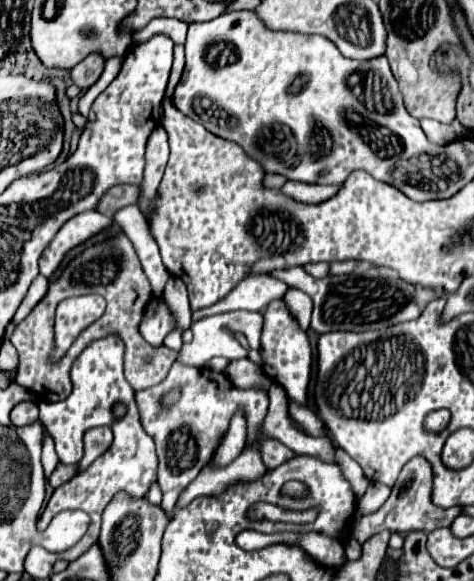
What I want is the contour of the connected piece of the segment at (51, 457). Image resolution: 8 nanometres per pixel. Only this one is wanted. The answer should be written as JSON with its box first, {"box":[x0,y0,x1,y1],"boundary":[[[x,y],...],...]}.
{"box":[42,434,58,476],"boundary":[[[48,434],[46,440],[44,440],[44,450],[42,450],[42,464],[44,464],[44,472],[46,476],[52,474],[52,470],[58,466],[58,454],[54,450],[54,440],[52,436]]]}

